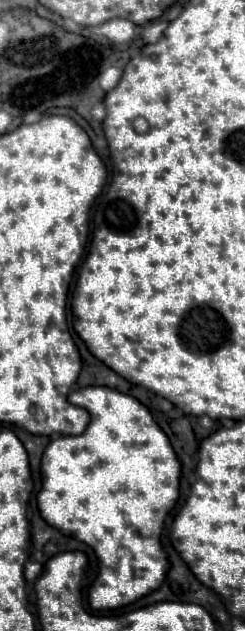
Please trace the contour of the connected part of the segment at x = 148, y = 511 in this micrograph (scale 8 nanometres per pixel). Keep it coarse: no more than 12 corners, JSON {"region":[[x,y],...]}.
{"region":[[69,395],[41,517],[99,557],[93,609],[161,587],[181,463],[135,397]]}

